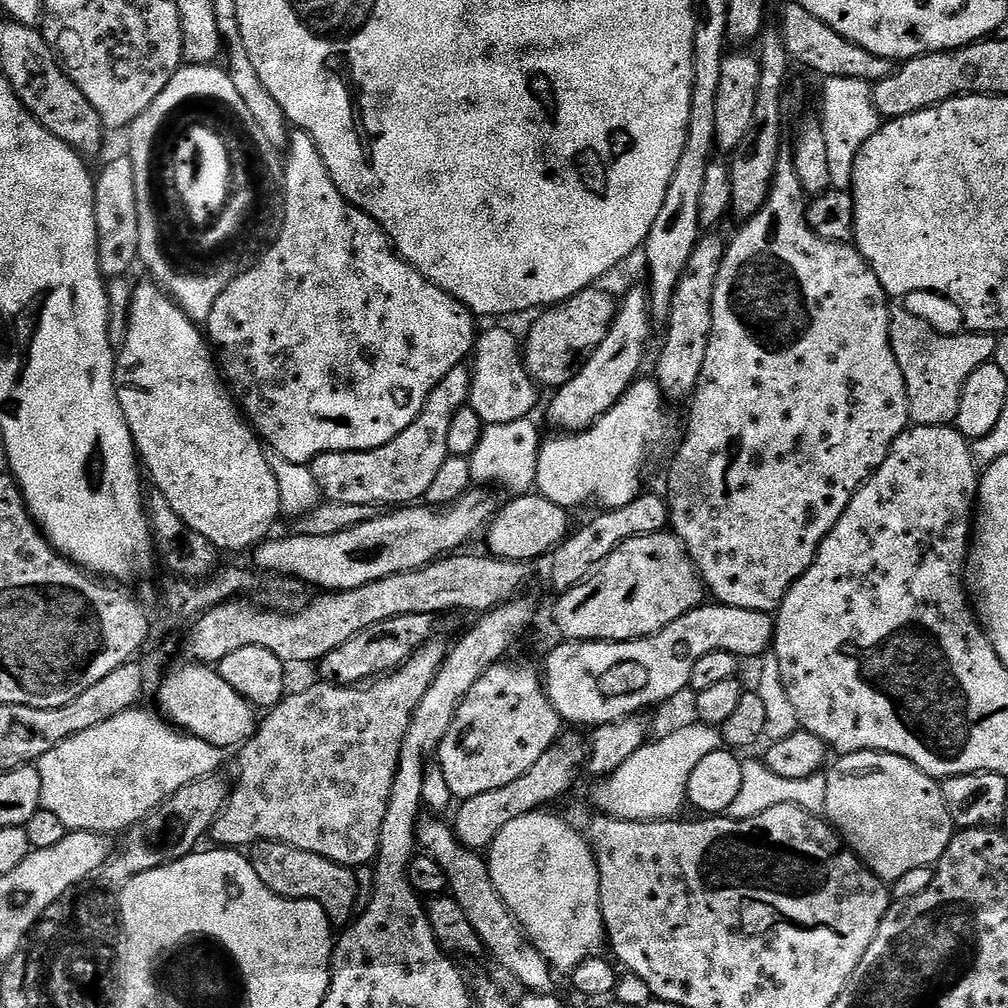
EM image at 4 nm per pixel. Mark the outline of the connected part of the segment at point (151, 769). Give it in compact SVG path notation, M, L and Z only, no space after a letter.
M144 706L128 708L122 714L110 718L110 722L102 722L102 726L93 726L91 730L82 730L82 734L74 734L70 738L66 738L66 742L54 746L54 750L50 750L50 754L42 754L42 758L37 760L34 765L42 778L41 808L50 810L50 814L56 815L61 820L62 826L66 826L69 832L99 832L101 834L117 832L117 834L123 834L129 828L133 828L135 824L147 820L148 816L160 805L165 804L178 790L182 790L182 786L190 786L190 782L205 780L206 777L215 776L221 771L219 768L224 764L225 749L214 746L197 736L189 736L187 732L181 732L179 728L161 718L155 711L153 712L147 712Z

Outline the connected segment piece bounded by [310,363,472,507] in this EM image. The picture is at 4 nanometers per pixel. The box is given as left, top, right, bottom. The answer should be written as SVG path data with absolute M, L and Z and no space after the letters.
M467 363L454 366L438 386L426 398L426 406L414 418L414 422L398 438L386 442L386 446L378 446L375 450L365 452L323 452L311 461L310 467L314 474L314 482L320 488L320 495L325 501L346 506L380 506L380 504L394 504L390 506L412 506L424 500L426 490L430 490L438 470L442 470L442 462L449 458L446 441L450 431L450 422L458 410L469 407L468 399L472 389L472 374Z

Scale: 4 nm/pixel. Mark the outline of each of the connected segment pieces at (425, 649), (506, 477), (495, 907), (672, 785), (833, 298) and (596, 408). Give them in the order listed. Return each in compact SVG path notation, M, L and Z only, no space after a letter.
M436 643L422 645L403 666L367 686L316 682L305 692L285 695L283 702L271 709L265 720L263 717L259 721L252 739L239 749L237 784L231 785L228 805L214 822L211 843L221 848L244 850L263 840L273 840L318 854L344 868L360 870L363 864L371 865L380 849L382 818L386 818L402 742L410 730L412 715L444 665L446 648Z
M531 417L517 422L489 424L485 427L479 446L470 457L471 478L480 486L498 484L511 495L527 495L536 485L537 464L542 435Z
M440 818L425 819L418 828L418 844L421 849L442 866L448 879L447 891L451 899L462 906L466 918L470 918L470 926L478 930L478 938L482 938L485 953L493 956L518 983L528 992L552 992L552 976L554 969L537 948L528 941L524 931L520 929L506 902L498 894L494 882L488 873L487 859L479 851L465 848L455 831L449 825L444 825Z
M697 723L687 726L684 730L669 736L662 736L646 742L618 770L614 770L612 775L603 777L593 794L592 800L597 804L599 811L603 815L613 820L670 820L681 815L680 807L685 807L688 799L688 787L690 786L690 774L698 767L698 762L706 758L706 754L714 754L721 751L722 744L718 739L718 732L713 725Z
M781 155L780 161L776 163L767 202L756 216L751 216L739 225L740 233L731 237L728 252L720 267L714 286L714 326L710 334L710 346L706 346L706 362L702 362L702 374L690 400L692 413L688 416L688 429L685 432L683 429L680 449L679 444L675 449L676 461L668 472L666 499L671 531L688 551L688 556L704 582L707 595L715 603L725 604L728 608L758 610L769 614L779 612L790 586L794 586L794 582L798 582L802 574L810 570L820 544L842 518L854 494L873 472L880 469L882 462L886 462L894 442L910 424L906 378L902 378L902 366L898 366L898 358L894 358L894 350L890 346L890 297L884 291L882 282L878 282L874 270L851 243L835 244L812 231L807 218L809 203L802 182L798 182L791 155Z
M643 287L632 288L619 301L618 311L602 346L585 360L580 373L566 386L555 389L548 416L556 430L568 434L582 432L596 423L596 419L606 414L620 400L631 384L636 383L641 375L640 367L644 364L644 355L648 352L648 343L652 340L654 321L650 311L650 296Z

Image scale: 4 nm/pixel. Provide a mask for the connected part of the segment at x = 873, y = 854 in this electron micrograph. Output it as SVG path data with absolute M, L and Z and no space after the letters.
M850 752L837 760L840 761L836 765L833 763L826 772L826 806L823 815L858 859L879 880L885 882L895 882L909 870L935 865L954 835L950 810L946 810L946 798L940 784L915 768L906 758L889 752Z

